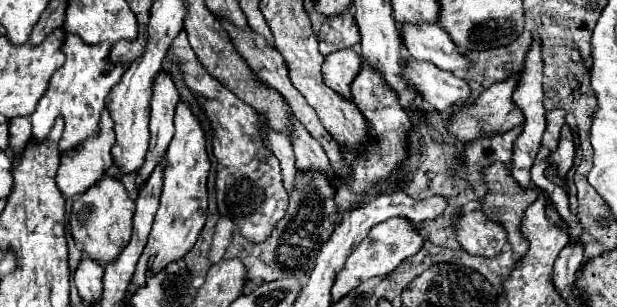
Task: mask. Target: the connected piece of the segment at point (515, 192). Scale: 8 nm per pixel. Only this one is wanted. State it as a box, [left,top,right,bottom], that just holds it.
[481,163,541,259]

